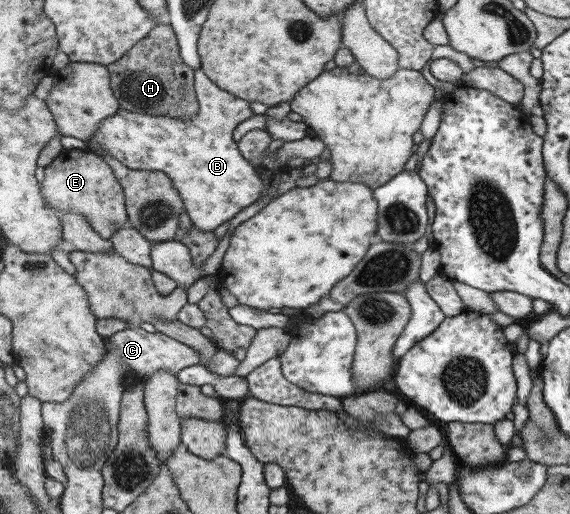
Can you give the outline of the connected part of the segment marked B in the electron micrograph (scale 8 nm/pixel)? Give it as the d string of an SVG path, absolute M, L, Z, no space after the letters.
M200 68L194 70L194 91L198 102L195 116L172 120L118 108L115 114L99 122L85 150L93 152L88 146L94 146L131 170L166 174L179 193L192 225L207 232L260 198L264 182L231 139L233 128L253 115L248 102L220 90Z

